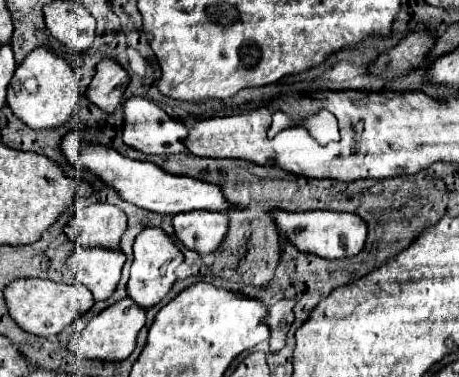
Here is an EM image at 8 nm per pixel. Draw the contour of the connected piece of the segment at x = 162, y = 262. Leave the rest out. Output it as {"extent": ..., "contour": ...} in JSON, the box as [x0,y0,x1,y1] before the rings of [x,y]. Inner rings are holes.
{"extent":[128,227,184,307],"contour":[[[146,227],[134,241],[134,261],[130,267],[130,281],[128,281],[128,295],[140,307],[152,307],[164,299],[170,291],[172,283],[176,281],[176,267],[184,261],[182,251],[176,247],[174,239],[160,227]]]}

